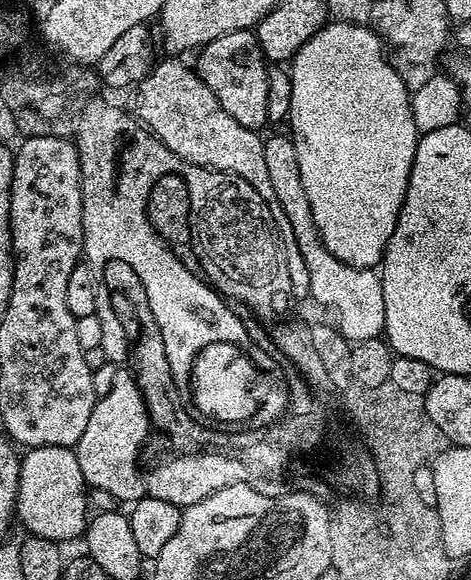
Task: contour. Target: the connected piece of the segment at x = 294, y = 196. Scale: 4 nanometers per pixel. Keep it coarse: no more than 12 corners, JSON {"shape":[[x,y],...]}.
{"shape":[[264,139],[270,186],[310,272],[311,302],[353,343],[381,338],[375,270],[338,261],[302,189],[298,149]]}

